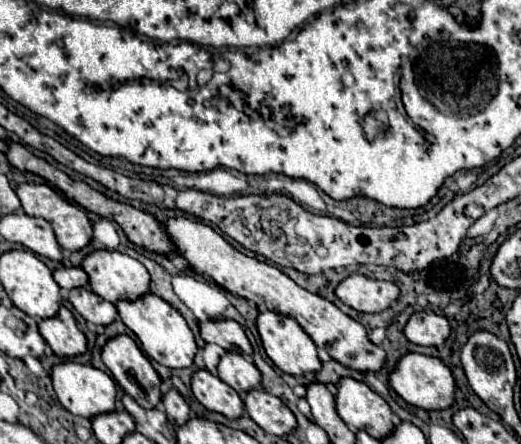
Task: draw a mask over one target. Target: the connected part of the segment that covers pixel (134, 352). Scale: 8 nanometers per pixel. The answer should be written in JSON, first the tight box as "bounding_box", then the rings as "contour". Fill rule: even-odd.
{"bounding_box":[101,335,161,409],"contour":[[[117,335],[117,337],[109,339],[109,341],[103,345],[101,359],[103,359],[105,367],[111,371],[113,379],[123,387],[123,391],[125,391],[127,395],[131,395],[143,409],[153,409],[153,407],[157,407],[157,403],[161,401],[161,391],[159,391],[161,377],[157,375],[157,371],[153,369],[153,365],[151,365],[149,359],[145,357],[145,353],[139,349],[139,345],[137,345],[129,335]]]}

